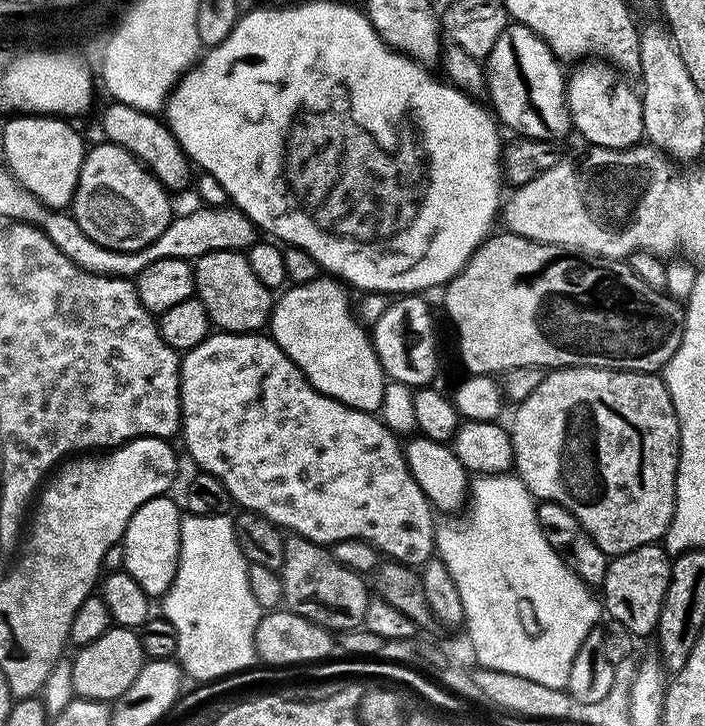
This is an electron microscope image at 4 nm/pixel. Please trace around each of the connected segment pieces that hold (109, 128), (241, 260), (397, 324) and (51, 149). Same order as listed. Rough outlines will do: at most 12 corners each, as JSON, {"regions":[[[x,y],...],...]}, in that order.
{"regions":[[[108,102],[103,139],[165,189],[189,187],[190,161],[159,115]],[[243,251],[195,259],[196,296],[219,331],[269,323],[273,291]],[[425,297],[393,299],[371,325],[389,381],[428,386],[436,328]],[[16,114],[4,159],[51,210],[76,194],[86,143],[69,121]]]}

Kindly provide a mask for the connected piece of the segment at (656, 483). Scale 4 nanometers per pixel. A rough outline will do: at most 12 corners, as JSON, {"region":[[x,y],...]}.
{"region":[[557,368],[515,475],[609,558],[663,541],[680,423],[659,375]]}

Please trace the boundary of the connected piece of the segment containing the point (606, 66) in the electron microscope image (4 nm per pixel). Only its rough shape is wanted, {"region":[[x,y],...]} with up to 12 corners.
{"region":[[592,58],[567,77],[571,127],[603,148],[645,139],[641,93]]}

